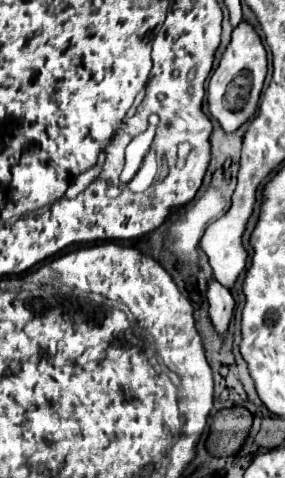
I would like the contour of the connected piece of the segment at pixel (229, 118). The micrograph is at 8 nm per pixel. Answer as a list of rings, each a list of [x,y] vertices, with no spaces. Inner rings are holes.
[[[242,22],[232,32],[232,40],[230,40],[218,68],[210,76],[208,88],[206,88],[208,112],[214,120],[218,120],[220,128],[226,134],[236,132],[244,122],[248,122],[252,118],[264,78],[266,78],[266,70],[268,70],[268,64],[266,64],[266,50],[262,46],[262,40],[248,22]]]

